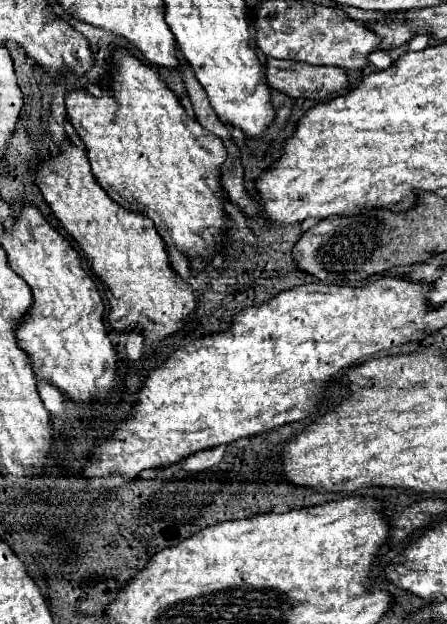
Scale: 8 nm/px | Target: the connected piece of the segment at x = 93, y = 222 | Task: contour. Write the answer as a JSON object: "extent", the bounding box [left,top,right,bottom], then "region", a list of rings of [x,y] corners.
{"extent":[36,143,196,343],"region":[[[66,143],[58,157],[40,167],[36,185],[54,217],[86,253],[92,271],[120,301],[108,315],[112,329],[138,331],[144,339],[158,343],[188,323],[188,317],[196,311],[196,297],[190,285],[172,269],[166,243],[150,219],[120,207],[108,197],[92,175],[84,149]]]}

